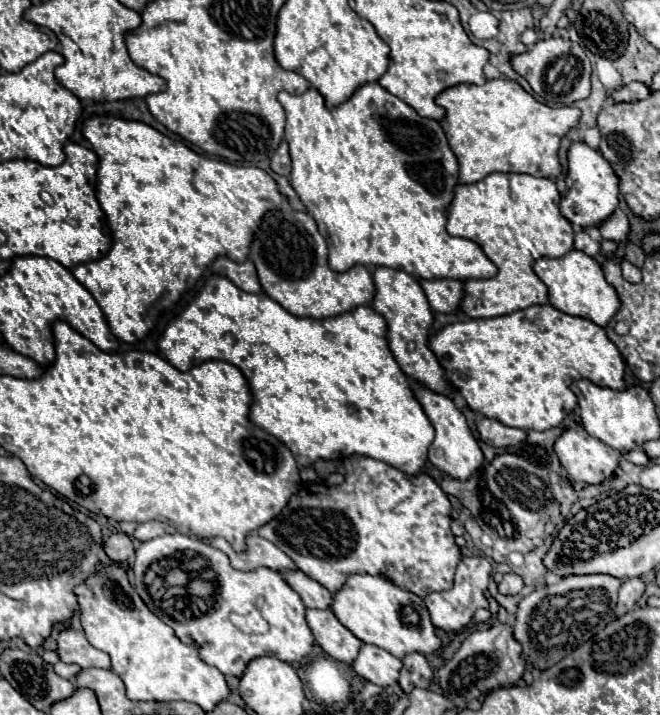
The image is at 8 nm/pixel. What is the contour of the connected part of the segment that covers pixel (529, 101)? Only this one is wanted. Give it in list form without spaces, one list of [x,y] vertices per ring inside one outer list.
[[[494,79],[484,85],[454,85],[442,91],[436,99],[440,107],[446,109],[446,119],[440,121],[446,129],[446,137],[450,147],[454,149],[460,163],[460,183],[476,183],[490,173],[530,173],[534,177],[554,179],[562,173],[562,165],[558,161],[558,147],[562,137],[580,125],[580,109],[578,107],[558,107],[552,109],[540,101],[536,101],[530,93],[526,93],[516,81],[510,79]]]

